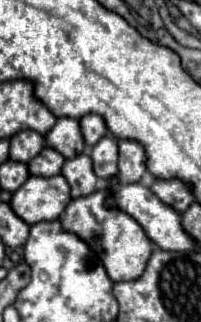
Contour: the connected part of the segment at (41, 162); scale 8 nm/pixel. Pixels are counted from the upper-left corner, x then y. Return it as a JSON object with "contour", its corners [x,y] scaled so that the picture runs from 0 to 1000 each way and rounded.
{"contour":[[[219,457],[149,506],[139,506],[139,531],[149,543],[199,543],[199,550],[259,550],[259,543],[289,543],[308,512],[318,512],[318,488],[249,463],[249,457]]]}

